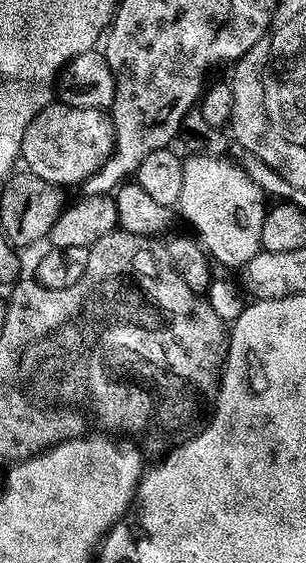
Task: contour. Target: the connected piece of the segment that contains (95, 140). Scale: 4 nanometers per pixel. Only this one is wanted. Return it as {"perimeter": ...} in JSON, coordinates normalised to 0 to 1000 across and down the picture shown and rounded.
{"perimeter":[[[212,185],[147,188],[85,229],[69,286],[82,300],[206,334],[252,332],[353,284],[373,266],[373,213],[343,195]]]}

